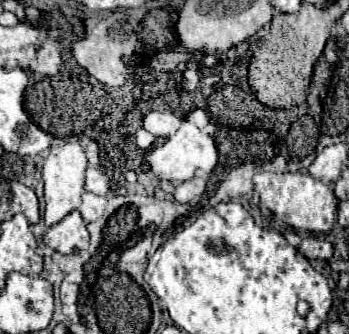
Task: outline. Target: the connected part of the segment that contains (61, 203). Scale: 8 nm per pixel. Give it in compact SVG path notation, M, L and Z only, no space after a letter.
M66 142L62 146L52 146L52 150L44 162L44 168L42 168L44 200L46 200L44 224L46 226L58 224L66 214L80 208L80 198L84 192L84 172L86 172L86 154L84 154L80 142Z

